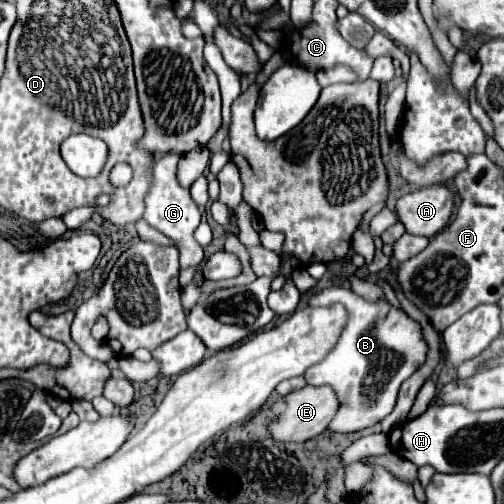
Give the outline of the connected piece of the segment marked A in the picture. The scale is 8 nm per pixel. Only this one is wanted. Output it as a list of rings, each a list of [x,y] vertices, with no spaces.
[[[428,186],[402,196],[396,202],[398,220],[406,232],[432,238],[444,230],[452,218],[454,192],[446,186]]]

